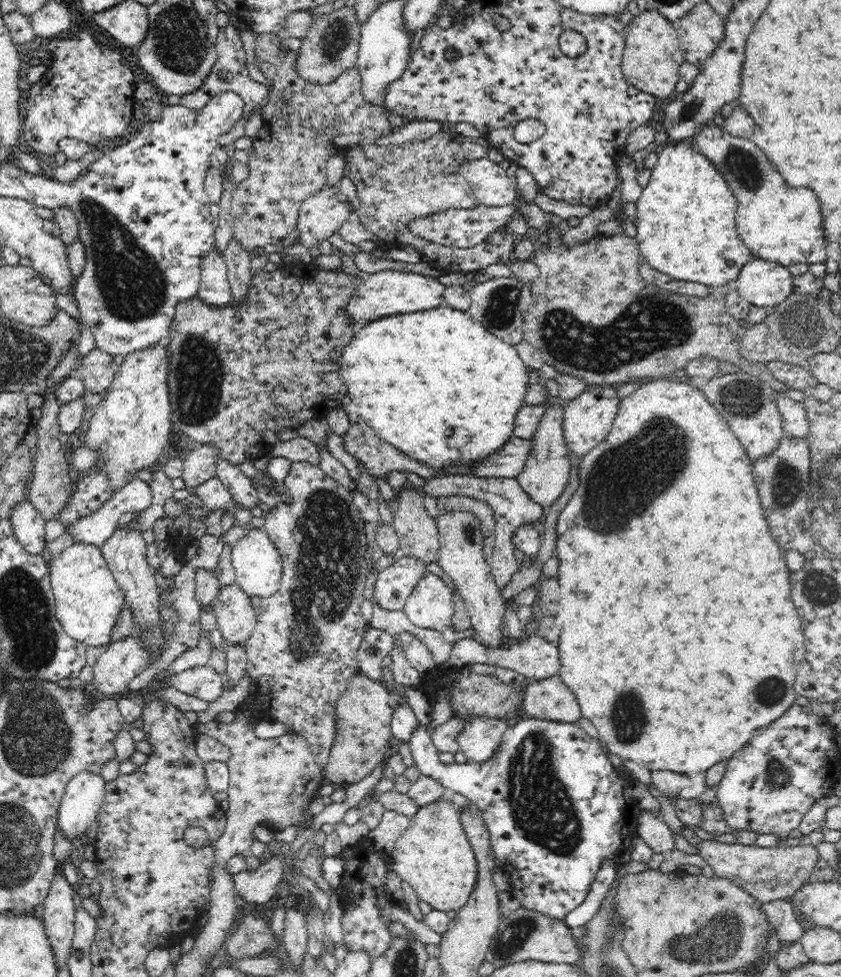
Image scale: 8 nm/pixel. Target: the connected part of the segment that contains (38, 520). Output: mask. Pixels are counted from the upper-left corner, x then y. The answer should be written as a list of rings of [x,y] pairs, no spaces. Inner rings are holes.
[[[27,499],[17,503],[12,508],[9,518],[14,534],[24,549],[30,554],[38,554],[45,548],[45,522],[47,520]]]

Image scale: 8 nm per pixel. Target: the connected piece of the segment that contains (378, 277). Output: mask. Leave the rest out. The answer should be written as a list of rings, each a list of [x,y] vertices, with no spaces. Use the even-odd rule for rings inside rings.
[[[382,270],[376,274],[361,274],[355,296],[348,304],[348,313],[356,323],[362,325],[369,320],[389,314],[402,314],[437,308],[443,303],[447,287],[437,278],[422,276],[414,272]]]

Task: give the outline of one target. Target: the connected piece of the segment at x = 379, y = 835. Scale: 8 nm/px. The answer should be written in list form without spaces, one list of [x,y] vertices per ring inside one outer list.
[[[386,810],[378,827],[368,833],[375,848],[389,854],[399,840],[400,835],[408,828],[409,817],[395,810]]]

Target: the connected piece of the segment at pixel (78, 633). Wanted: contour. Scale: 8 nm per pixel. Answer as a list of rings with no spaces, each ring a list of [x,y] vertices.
[[[81,542],[67,543],[66,548],[51,559],[49,569],[55,596],[55,615],[62,630],[87,646],[105,648],[112,641],[113,628],[125,603],[125,594],[99,547]]]

